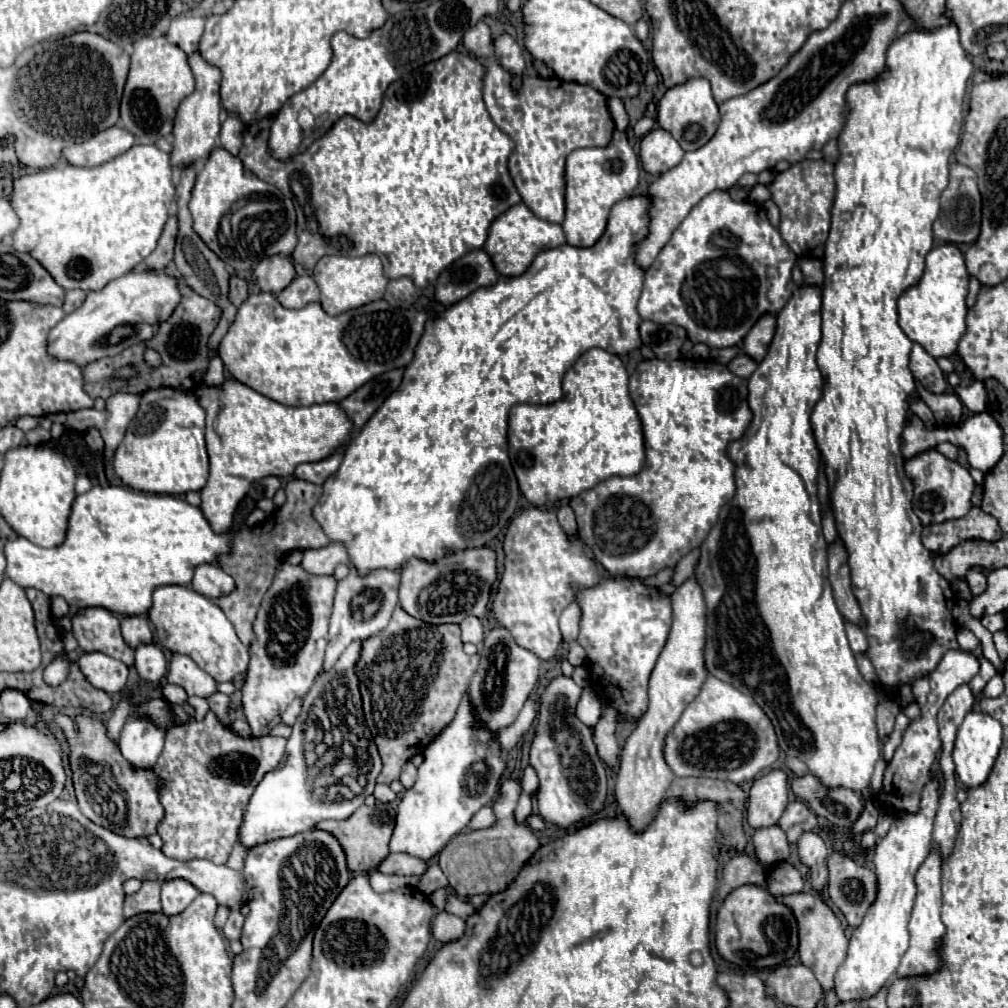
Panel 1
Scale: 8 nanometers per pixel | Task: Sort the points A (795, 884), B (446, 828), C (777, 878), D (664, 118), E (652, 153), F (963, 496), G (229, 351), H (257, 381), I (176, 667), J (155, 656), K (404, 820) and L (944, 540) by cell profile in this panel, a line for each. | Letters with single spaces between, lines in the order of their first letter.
A C
B K
D
E
F
G H
I
J
L

